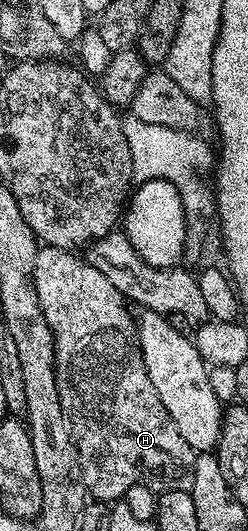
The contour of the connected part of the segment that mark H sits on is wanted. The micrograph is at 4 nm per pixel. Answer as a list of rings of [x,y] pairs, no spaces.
[[[43,245],[39,249],[33,275],[36,296],[40,300],[40,308],[48,320],[51,332],[54,333],[54,376],[60,396],[60,404],[70,422],[70,430],[74,434],[74,447],[78,449],[82,479],[88,487],[89,493],[93,497],[95,494],[98,498],[118,498],[133,482],[143,482],[148,489],[154,490],[153,492],[189,490],[194,475],[196,451],[187,444],[184,436],[180,436],[180,432],[176,428],[176,424],[172,424],[164,404],[160,404],[160,396],[156,396],[156,388],[152,388],[152,380],[148,380],[148,372],[144,368],[144,360],[142,359],[142,349],[138,346],[138,327],[135,319],[133,317],[130,319],[129,308],[131,309],[131,307],[128,305],[127,299],[114,287],[112,280],[108,280],[108,276],[104,276],[99,270],[92,268],[85,257],[68,250],[61,250],[55,246]]]

